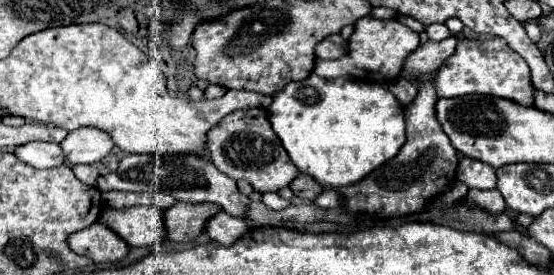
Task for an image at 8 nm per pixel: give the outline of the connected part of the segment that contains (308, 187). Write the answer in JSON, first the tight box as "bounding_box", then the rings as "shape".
{"bounding_box":[289,174,323,202],"shape":[[[299,174],[291,184],[289,188],[293,190],[293,194],[297,198],[303,198],[307,202],[315,202],[317,196],[323,192],[323,186],[317,182],[317,180],[311,180],[311,176],[307,174]]]}

